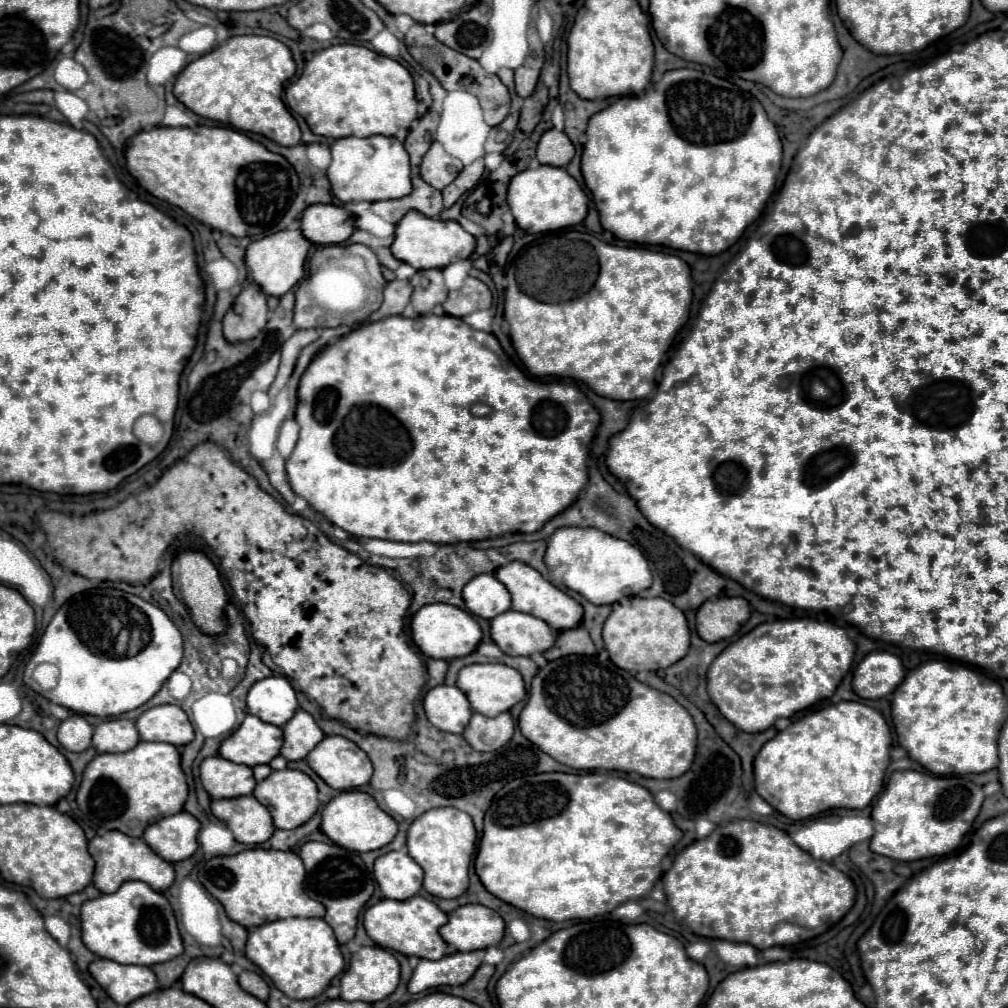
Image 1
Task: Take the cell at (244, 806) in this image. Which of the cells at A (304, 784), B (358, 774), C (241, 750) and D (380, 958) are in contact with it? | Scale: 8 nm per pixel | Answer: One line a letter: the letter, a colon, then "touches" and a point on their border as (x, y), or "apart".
A: touches (265, 808)
B: apart
C: apart
D: apart

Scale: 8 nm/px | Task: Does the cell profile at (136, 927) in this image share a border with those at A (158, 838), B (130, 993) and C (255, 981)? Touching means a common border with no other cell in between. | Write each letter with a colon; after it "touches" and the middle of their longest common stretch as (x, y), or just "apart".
A: apart
B: touches (119, 962)
C: apart

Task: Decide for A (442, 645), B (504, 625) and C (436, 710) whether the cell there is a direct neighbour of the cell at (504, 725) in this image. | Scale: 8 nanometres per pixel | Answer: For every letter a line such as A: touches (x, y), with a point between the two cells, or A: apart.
A: apart
B: apart
C: touches (467, 723)

